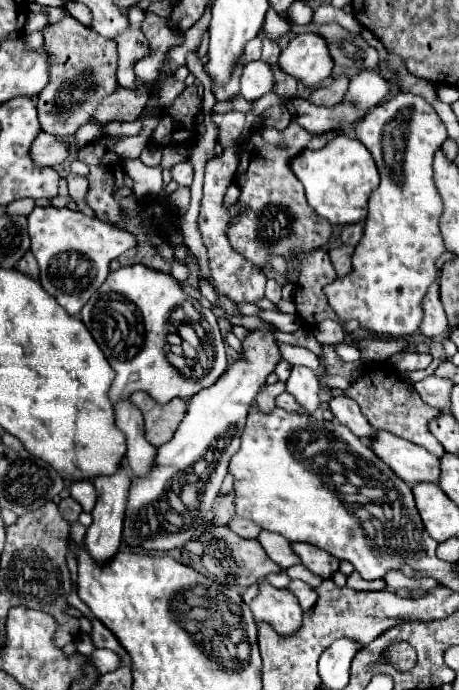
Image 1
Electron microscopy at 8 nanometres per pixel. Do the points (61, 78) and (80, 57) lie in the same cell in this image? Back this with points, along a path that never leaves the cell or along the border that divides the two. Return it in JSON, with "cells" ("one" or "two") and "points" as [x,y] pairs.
{"cells":"one","points":[[77,71]]}

